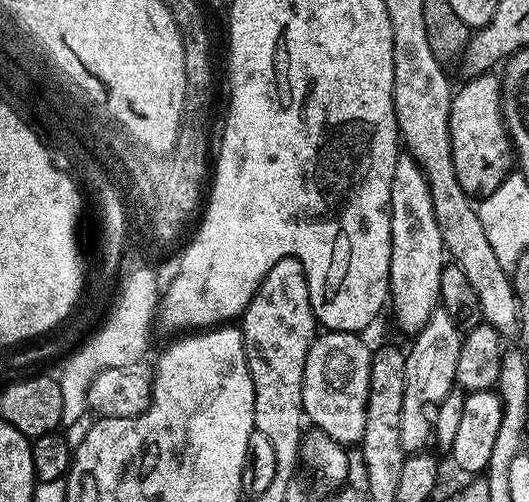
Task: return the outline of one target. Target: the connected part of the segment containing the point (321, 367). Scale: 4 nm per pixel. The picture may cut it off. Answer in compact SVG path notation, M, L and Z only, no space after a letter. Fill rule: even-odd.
M319 332L304 363L302 411L305 420L345 447L361 442L368 407L372 349L360 338L358 333Z

